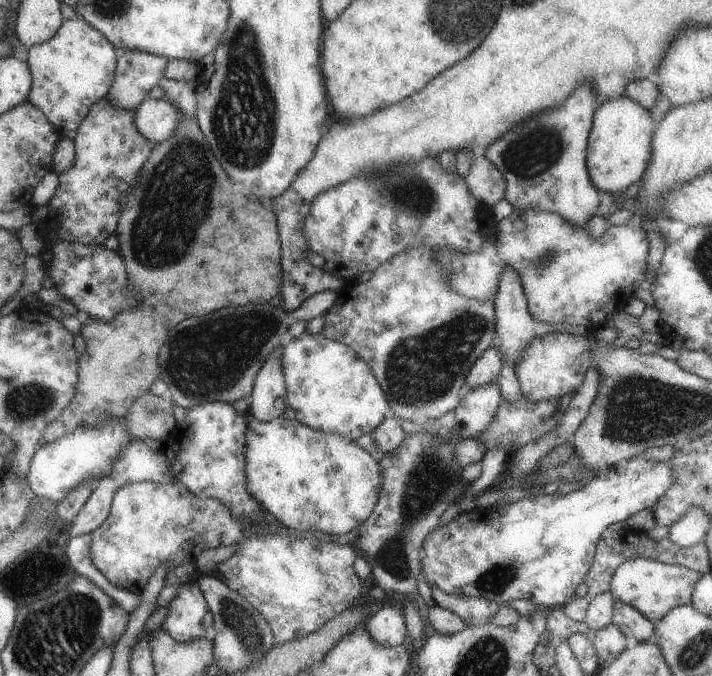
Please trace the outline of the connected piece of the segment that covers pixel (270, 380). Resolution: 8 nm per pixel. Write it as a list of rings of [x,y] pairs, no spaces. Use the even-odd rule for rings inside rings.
[[[278,345],[256,375],[252,394],[248,398],[247,415],[250,419],[269,421],[282,415],[287,408],[281,350],[281,345]]]

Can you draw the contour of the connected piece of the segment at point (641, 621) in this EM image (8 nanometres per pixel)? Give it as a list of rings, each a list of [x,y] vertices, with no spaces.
[[[620,601],[614,605],[613,623],[634,643],[650,640],[655,631],[655,623]]]

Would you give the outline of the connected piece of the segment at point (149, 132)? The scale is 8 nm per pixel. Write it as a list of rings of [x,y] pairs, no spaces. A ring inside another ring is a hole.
[[[145,98],[135,108],[135,125],[150,142],[161,143],[175,134],[184,114],[167,98]]]

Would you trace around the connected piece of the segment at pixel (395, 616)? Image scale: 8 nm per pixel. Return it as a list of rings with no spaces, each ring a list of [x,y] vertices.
[[[394,603],[391,606],[384,606],[364,624],[371,639],[385,647],[406,643],[407,630],[403,608],[394,606]]]

